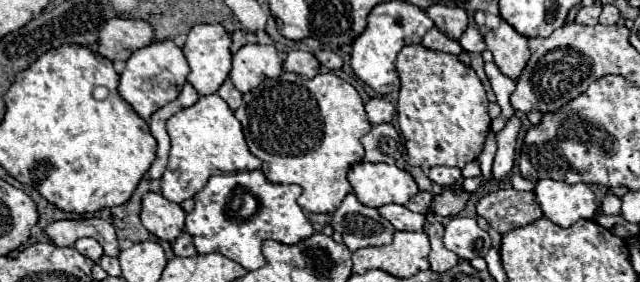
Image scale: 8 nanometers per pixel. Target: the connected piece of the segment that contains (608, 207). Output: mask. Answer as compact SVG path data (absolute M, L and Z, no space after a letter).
M607 194L595 214L607 214L609 216L609 214L619 214L619 210L621 210L621 198Z

